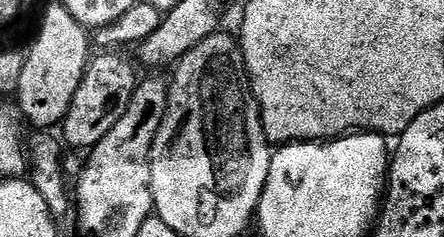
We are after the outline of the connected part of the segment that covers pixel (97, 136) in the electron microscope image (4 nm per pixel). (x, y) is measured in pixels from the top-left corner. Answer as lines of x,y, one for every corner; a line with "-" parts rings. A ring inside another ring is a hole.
122,53
97,54
97,58
95,55
89,61
88,71
84,73
82,84
78,84
78,92
74,92
74,100
62,123
63,141
68,146
72,145
71,149
76,152
91,151
102,140
102,136
106,136
106,132
110,132
110,128
114,128
114,124
118,124
118,120
126,116
126,108
130,108
130,100
138,85
136,70
120,55

